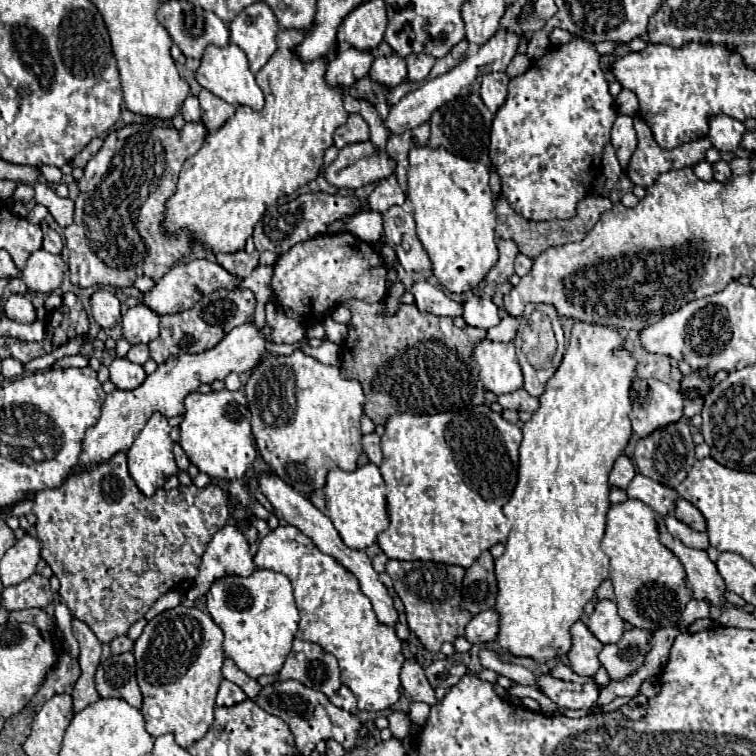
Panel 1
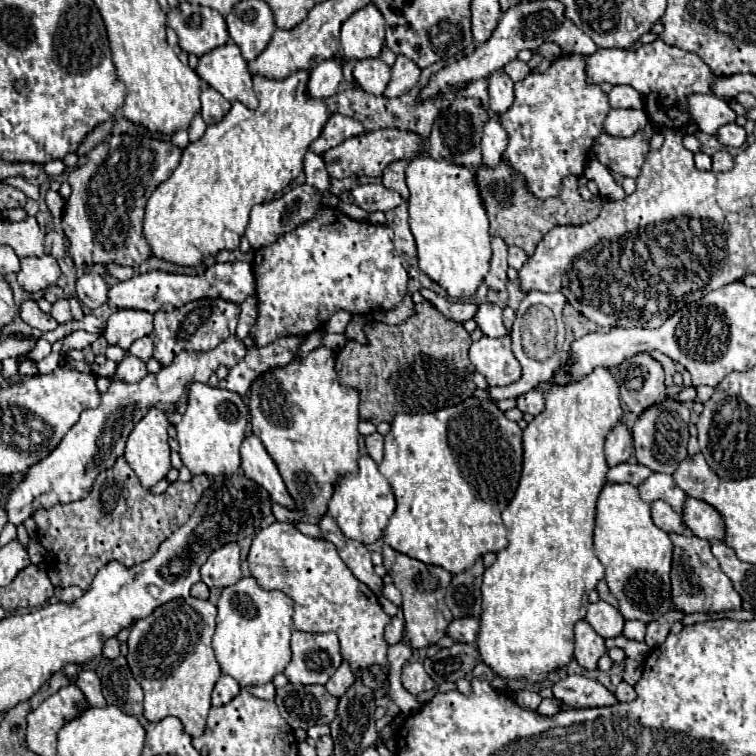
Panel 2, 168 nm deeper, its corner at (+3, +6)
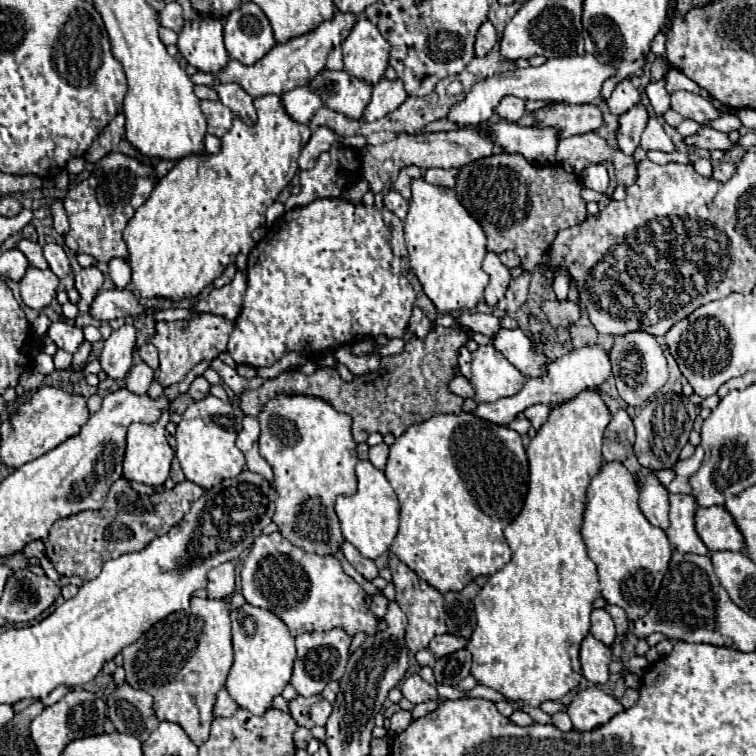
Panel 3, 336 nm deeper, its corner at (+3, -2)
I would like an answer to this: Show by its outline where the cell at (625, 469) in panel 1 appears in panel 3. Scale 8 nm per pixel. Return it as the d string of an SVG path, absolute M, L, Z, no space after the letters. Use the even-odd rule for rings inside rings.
M618 409L618 413L612 415L610 425L604 431L604 447L602 455L604 461L624 461L628 455L632 455L634 445L634 425L632 419L624 409Z

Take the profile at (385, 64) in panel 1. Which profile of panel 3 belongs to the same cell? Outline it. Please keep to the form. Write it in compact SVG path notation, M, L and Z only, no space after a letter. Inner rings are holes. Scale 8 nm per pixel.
M320 71L312 81L310 81L318 95L322 95L322 101L326 107L344 113L350 119L360 119L366 105L372 99L372 89L374 85L352 77L346 71Z

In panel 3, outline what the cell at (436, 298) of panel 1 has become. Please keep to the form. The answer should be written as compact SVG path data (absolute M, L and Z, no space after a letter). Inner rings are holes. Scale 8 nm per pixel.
M470 311L470 313L462 313L456 317L458 325L470 329L470 331L480 331L488 337L494 335L494 331L500 329L500 319L488 313L478 313L478 311Z

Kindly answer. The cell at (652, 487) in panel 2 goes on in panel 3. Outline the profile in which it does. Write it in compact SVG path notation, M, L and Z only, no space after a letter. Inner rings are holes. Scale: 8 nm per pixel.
M670 493L670 527L666 535L674 549L682 553L698 553L706 555L708 547L702 543L694 529L694 511L696 501L692 495L674 495Z

